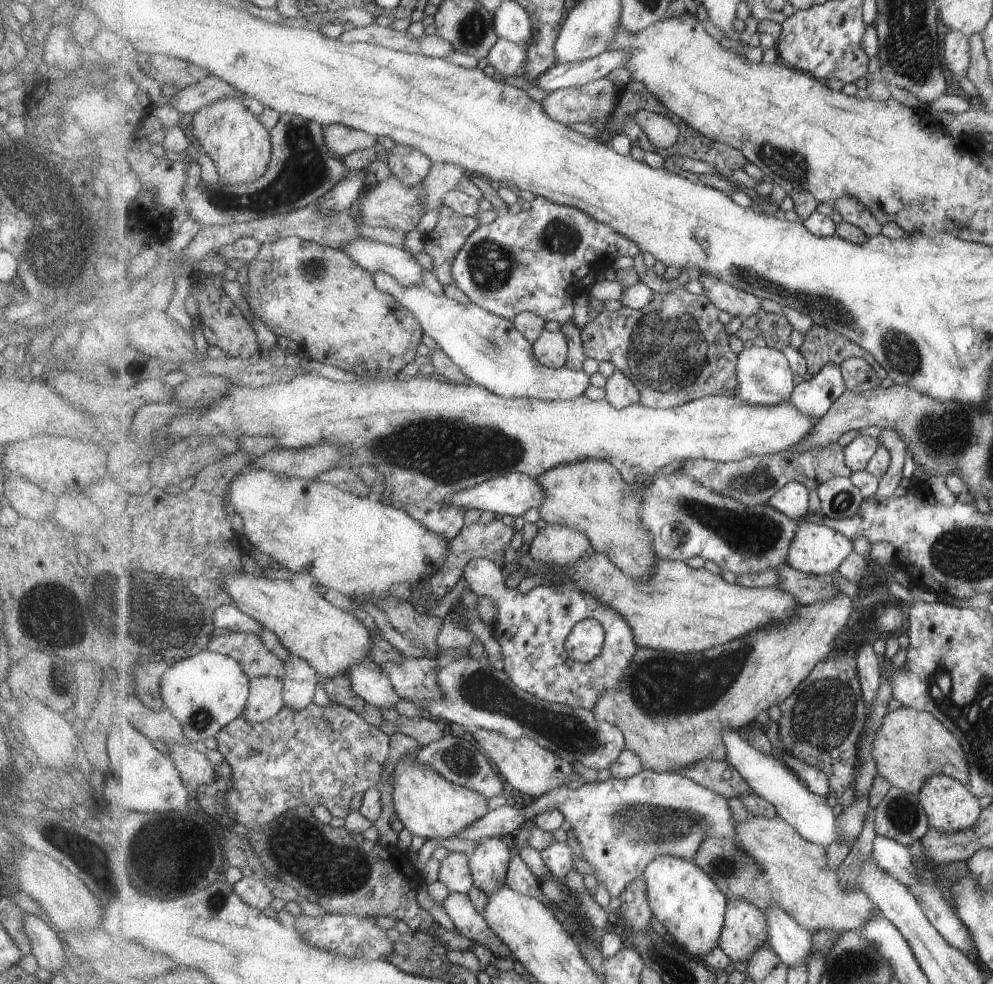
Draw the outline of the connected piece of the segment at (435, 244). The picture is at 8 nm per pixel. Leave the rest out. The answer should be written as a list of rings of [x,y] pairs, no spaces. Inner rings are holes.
[[[449,206],[441,208],[437,224],[426,236],[425,241],[425,251],[433,260],[432,272],[437,276],[437,280],[441,285],[453,285],[453,262],[455,262],[457,254],[461,252],[461,248],[465,246],[465,242],[467,242],[471,233],[475,232],[481,225],[476,217],[464,217],[457,214],[455,210],[451,210]]]

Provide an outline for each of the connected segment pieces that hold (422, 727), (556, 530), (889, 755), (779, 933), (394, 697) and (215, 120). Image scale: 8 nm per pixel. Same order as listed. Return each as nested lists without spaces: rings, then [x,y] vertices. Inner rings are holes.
[[[401,715],[395,724],[401,733],[415,739],[421,747],[441,740],[446,735],[443,732],[447,731],[444,730],[441,721],[430,717],[430,715],[426,718],[405,718]]]
[[[547,524],[530,542],[528,553],[545,566],[571,566],[592,551],[591,540],[583,532],[556,524]]]
[[[900,707],[885,718],[875,742],[875,762],[878,774],[887,778],[893,787],[918,795],[931,776],[942,774],[954,777],[969,786],[970,761],[962,741],[930,712],[911,707]]]
[[[773,904],[766,912],[770,925],[769,945],[789,967],[807,964],[809,955],[815,950],[815,940],[811,932],[803,928],[785,908]]]
[[[369,658],[355,664],[347,675],[353,690],[369,704],[390,709],[401,699],[384,667]]]
[[[223,98],[215,104],[209,104],[193,116],[193,128],[190,130],[202,150],[211,159],[219,175],[219,182],[237,186],[251,184],[265,176],[272,159],[270,130],[263,126],[259,117],[243,104],[239,98]]]

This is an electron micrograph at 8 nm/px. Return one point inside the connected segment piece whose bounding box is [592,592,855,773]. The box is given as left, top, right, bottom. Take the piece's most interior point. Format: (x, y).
(679, 718)

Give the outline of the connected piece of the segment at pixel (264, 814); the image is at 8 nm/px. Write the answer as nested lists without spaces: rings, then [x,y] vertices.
[[[311,703],[309,707],[299,710],[297,708],[291,708],[286,706],[277,716],[274,716],[267,722],[251,722],[247,720],[245,716],[241,716],[238,719],[233,720],[231,724],[228,724],[219,734],[215,737],[218,743],[217,749],[220,751],[225,761],[227,761],[233,772],[233,786],[229,788],[229,792],[224,796],[226,799],[226,805],[228,814],[236,820],[237,823],[242,824],[248,830],[261,830],[265,828],[267,824],[271,824],[276,818],[289,812],[291,809],[299,807],[301,804],[309,805],[310,807],[317,806],[317,804],[326,807],[330,814],[335,818],[343,818],[349,816],[351,812],[351,800],[357,792],[363,792],[365,794],[370,788],[382,783],[384,778],[387,777],[389,767],[387,766],[387,750],[389,746],[389,736],[380,730],[378,726],[369,724],[357,711],[350,709],[345,705],[338,705],[337,703],[331,703],[326,707],[321,707],[317,704]]]

